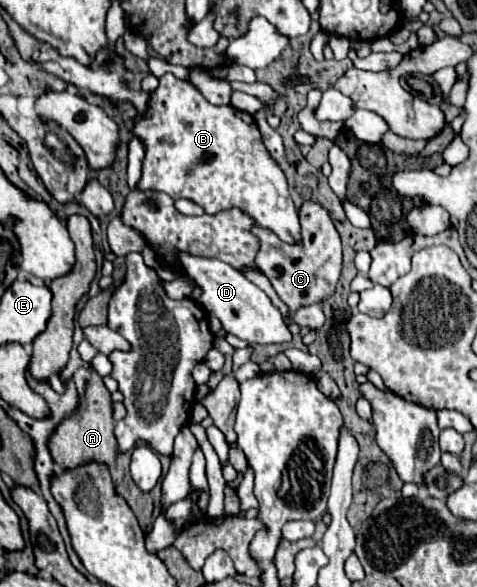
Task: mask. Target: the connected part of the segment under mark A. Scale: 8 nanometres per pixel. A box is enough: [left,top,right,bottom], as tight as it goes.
[47,370,171,530]

